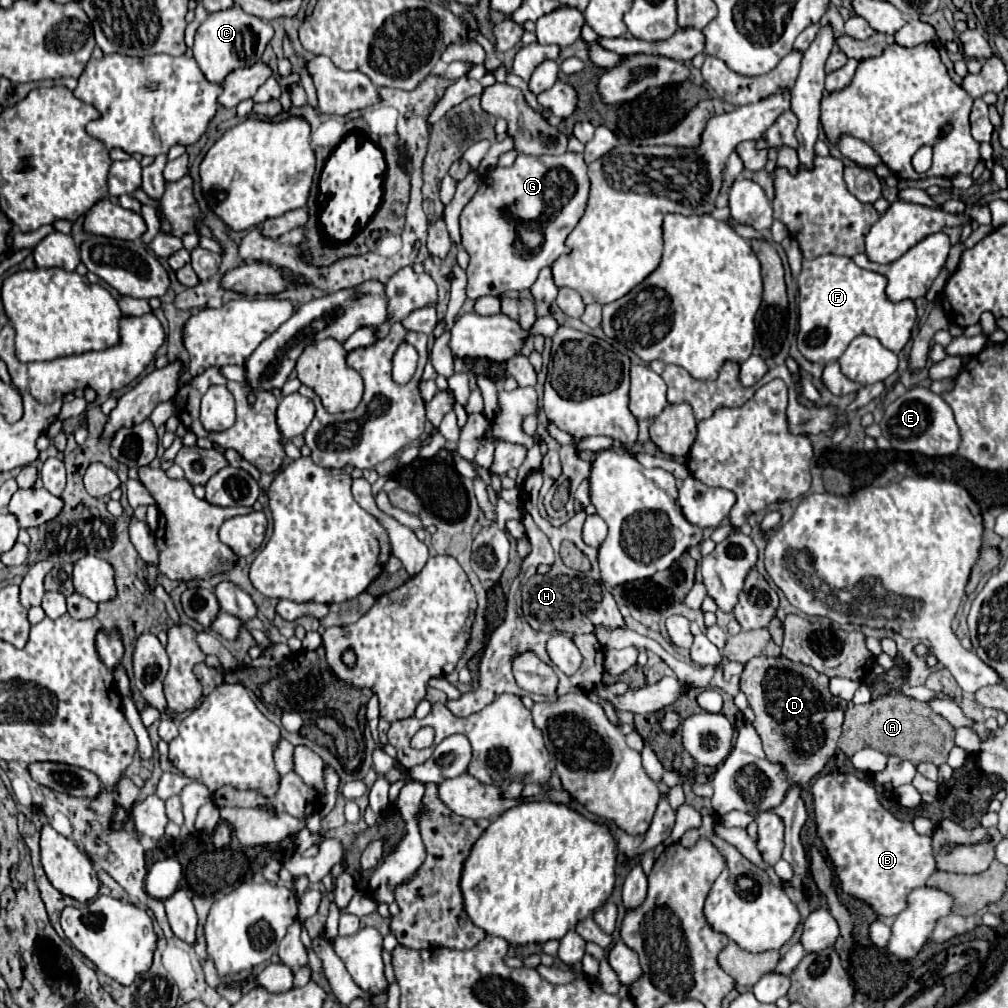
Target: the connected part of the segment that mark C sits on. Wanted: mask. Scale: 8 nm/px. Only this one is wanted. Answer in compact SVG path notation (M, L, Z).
M233 6L229 10L213 12L207 16L207 20L199 26L195 34L195 46L193 56L203 72L203 76L209 82L221 84L227 74L231 74L237 68L253 66L257 60L261 60L261 54L269 40L273 38L273 28L265 24L261 18L245 14L241 6Z

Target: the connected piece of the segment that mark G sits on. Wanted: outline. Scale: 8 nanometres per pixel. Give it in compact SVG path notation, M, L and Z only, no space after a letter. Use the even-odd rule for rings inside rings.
M565 152L561 156L533 158L519 154L509 168L493 168L479 184L477 194L461 212L463 248L471 256L467 266L467 298L501 296L505 292L521 292L533 286L541 268L551 266L559 256L567 254L567 234L581 220L591 182L583 154ZM519 222L539 222L545 236L535 252L527 252L517 240Z

